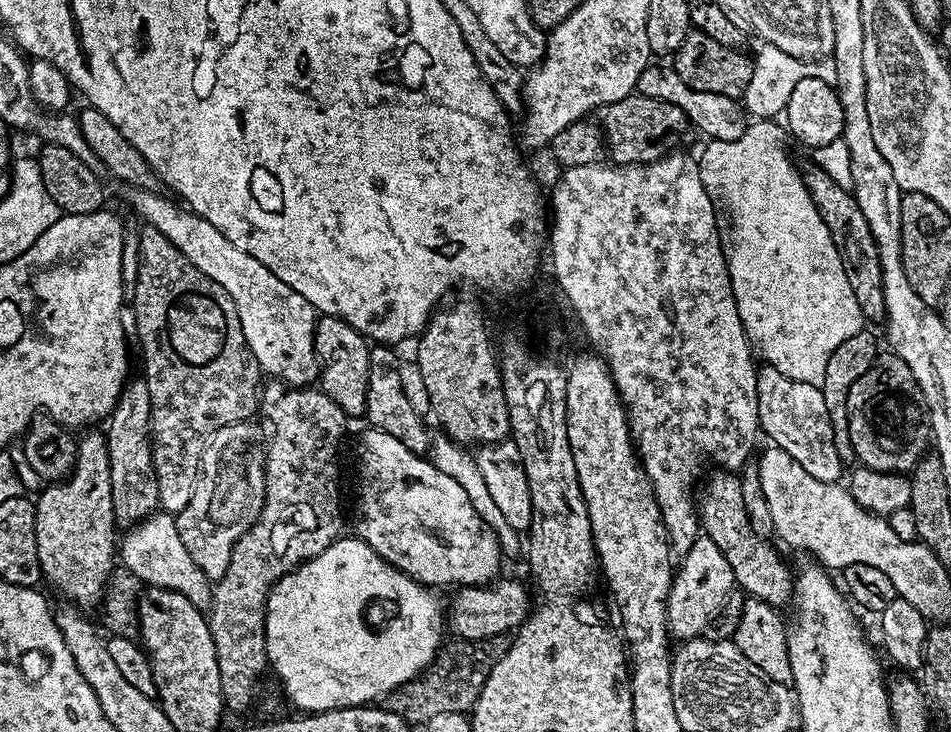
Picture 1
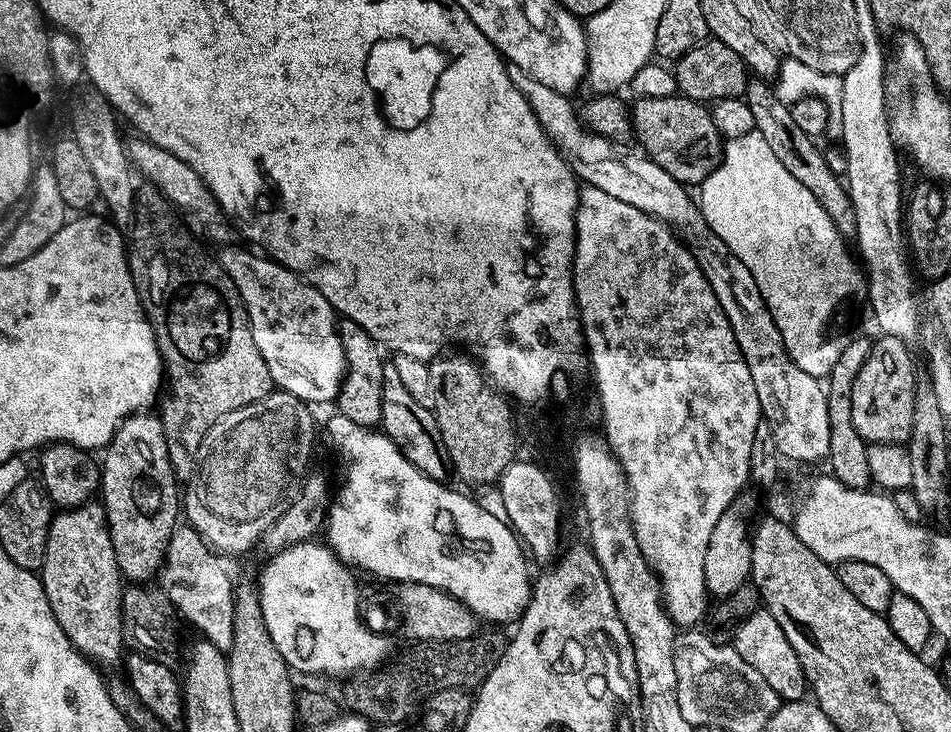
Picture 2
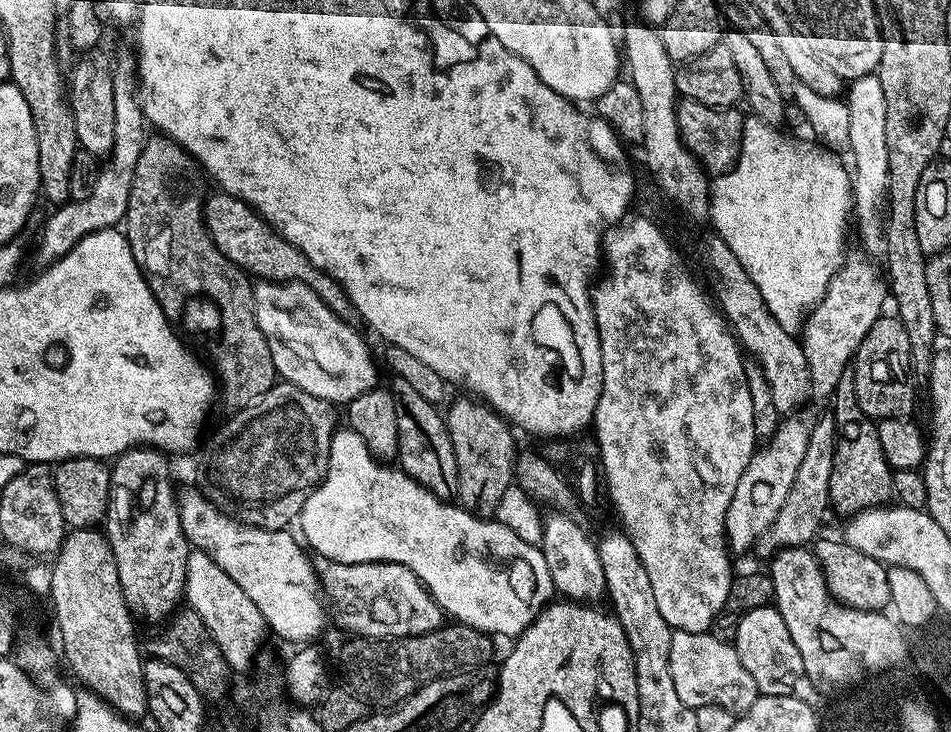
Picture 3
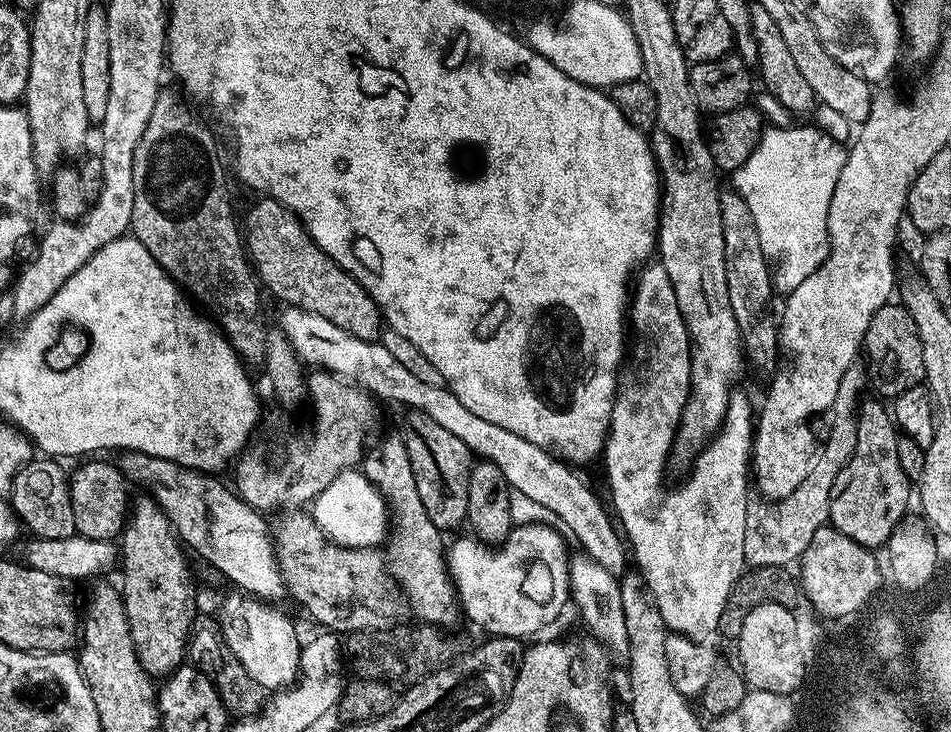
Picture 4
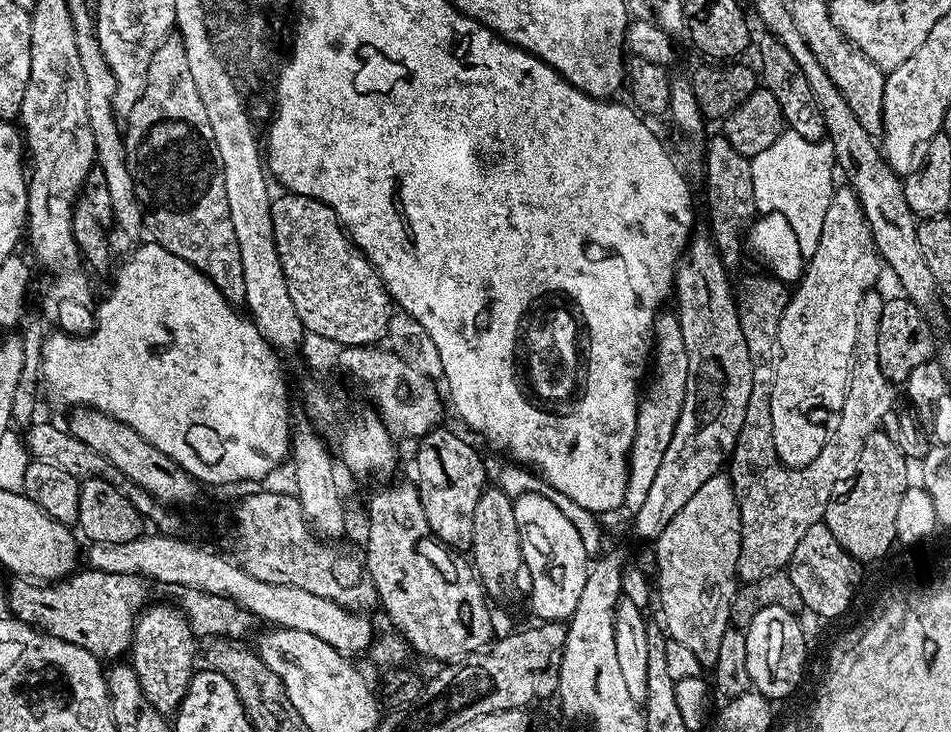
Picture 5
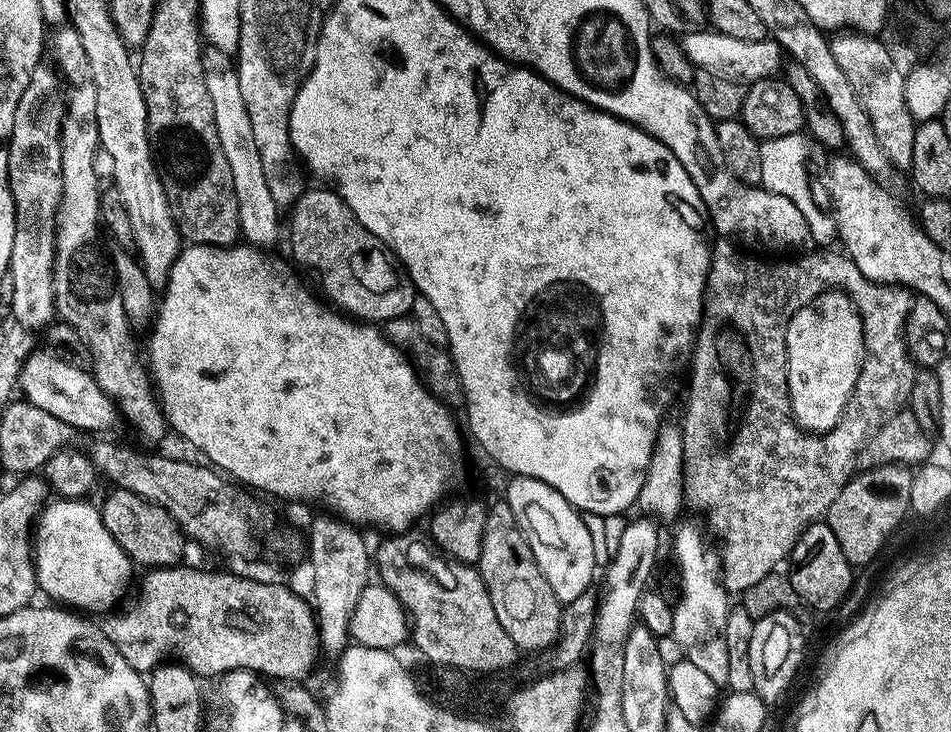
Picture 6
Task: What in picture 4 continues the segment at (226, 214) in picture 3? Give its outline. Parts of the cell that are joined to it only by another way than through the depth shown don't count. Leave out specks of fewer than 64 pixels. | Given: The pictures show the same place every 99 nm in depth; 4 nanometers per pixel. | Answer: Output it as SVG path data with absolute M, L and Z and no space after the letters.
M260 198L260 201L242 218L242 244L254 265L255 275L265 289L269 288L285 305L302 311L316 312L328 318L334 325L348 331L354 338L375 341L382 332L382 313L370 294L350 274L343 272L320 247L308 237L300 219L289 208L283 208L277 200Z

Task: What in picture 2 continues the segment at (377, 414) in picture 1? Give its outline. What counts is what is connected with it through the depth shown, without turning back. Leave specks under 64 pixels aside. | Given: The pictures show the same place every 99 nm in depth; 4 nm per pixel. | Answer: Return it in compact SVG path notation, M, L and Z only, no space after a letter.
M388 362L384 366L382 378L382 418L379 427L398 446L398 450L419 472L430 478L444 482L453 475L452 459L446 450L446 442L442 442L442 430L438 430L436 413L431 408L422 406L422 402L414 399L414 394L406 390L402 378L398 375L395 363Z

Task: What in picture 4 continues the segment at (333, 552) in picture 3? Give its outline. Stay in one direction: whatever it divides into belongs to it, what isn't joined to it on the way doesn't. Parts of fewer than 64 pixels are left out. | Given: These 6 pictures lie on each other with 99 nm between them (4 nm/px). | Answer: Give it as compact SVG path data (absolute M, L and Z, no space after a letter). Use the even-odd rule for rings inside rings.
M345 468L337 473L335 478L322 490L310 505L312 521L324 532L324 537L333 544L341 544L343 548L376 548L385 543L390 531L390 513L387 504L380 497L380 492L374 484L365 478L363 471L356 468ZM535 523L535 524L521 524L519 526L513 527L512 531L508 534L508 539L503 541L495 549L496 552L493 556L487 556L484 551L486 551L485 545L481 541L475 538L469 538L469 540L464 540L461 542L457 548L448 548L446 552L446 563L448 566L449 577L454 578L454 584L456 589L456 595L458 597L459 607L477 624L480 628L485 628L488 631L487 635L489 637L505 637L505 638L517 638L516 636L532 636L535 632L540 632L543 628L548 628L556 619L560 616L560 611L564 608L564 603L567 605L570 600L570 593L568 590L568 559L570 552L564 549L564 540L555 532L552 528L547 528L549 525L547 523Z

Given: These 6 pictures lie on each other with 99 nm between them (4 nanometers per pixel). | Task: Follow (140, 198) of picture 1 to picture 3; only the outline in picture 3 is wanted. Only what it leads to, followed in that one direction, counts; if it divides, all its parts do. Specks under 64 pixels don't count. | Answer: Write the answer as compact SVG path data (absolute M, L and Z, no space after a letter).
M260 280L253 285L255 317L270 347L277 375L308 394L338 406L377 387L378 370L363 338L300 281Z

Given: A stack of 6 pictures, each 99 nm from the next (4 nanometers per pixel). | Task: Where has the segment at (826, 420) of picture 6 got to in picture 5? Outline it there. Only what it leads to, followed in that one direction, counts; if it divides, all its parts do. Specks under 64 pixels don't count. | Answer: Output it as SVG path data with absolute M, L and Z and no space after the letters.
M837 187L833 191L830 206L826 206L826 219L822 222L822 238L818 242L818 250L807 261L804 275L795 285L778 326L780 356L775 363L776 377L770 398L770 418L773 447L777 458L787 468L802 468L812 464L829 440L828 428L812 424L812 411L815 408L829 408L836 414L844 404L858 338L859 310L863 296L877 287L876 279L880 276L880 268L882 269L881 255L863 214L863 206L851 187L843 187Z

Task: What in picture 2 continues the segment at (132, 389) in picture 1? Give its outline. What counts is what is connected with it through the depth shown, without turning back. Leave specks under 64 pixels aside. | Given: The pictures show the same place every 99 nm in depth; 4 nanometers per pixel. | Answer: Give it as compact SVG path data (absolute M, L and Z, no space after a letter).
M145 410L124 417L116 427L112 441L102 452L99 495L102 497L104 513L108 519L108 529L120 575L125 581L148 582L151 581L148 580L151 576L153 579L159 573L164 563L164 553L168 550L168 540L178 527L176 519L181 519L182 516L182 488L176 483L178 477L172 469L172 463L168 461L168 447L159 415Z

